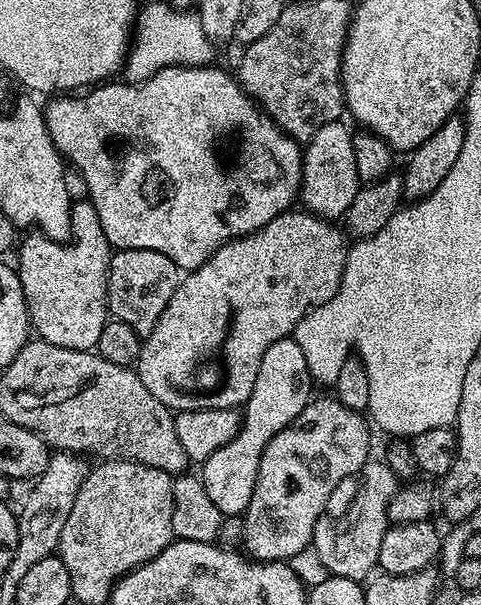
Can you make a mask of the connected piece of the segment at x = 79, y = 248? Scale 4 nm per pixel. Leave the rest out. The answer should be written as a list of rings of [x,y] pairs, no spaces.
[[[89,199],[73,201],[70,206],[70,217],[72,239],[67,243],[56,242],[37,230],[23,235],[26,237],[21,237],[16,248],[16,253],[18,252],[16,271],[20,278],[20,286],[24,290],[24,302],[30,315],[31,329],[41,339],[56,346],[88,352],[97,349],[100,330],[108,319],[107,277],[110,275],[112,245],[104,234],[104,226],[100,226],[100,214],[96,214],[96,206],[91,204]]]

